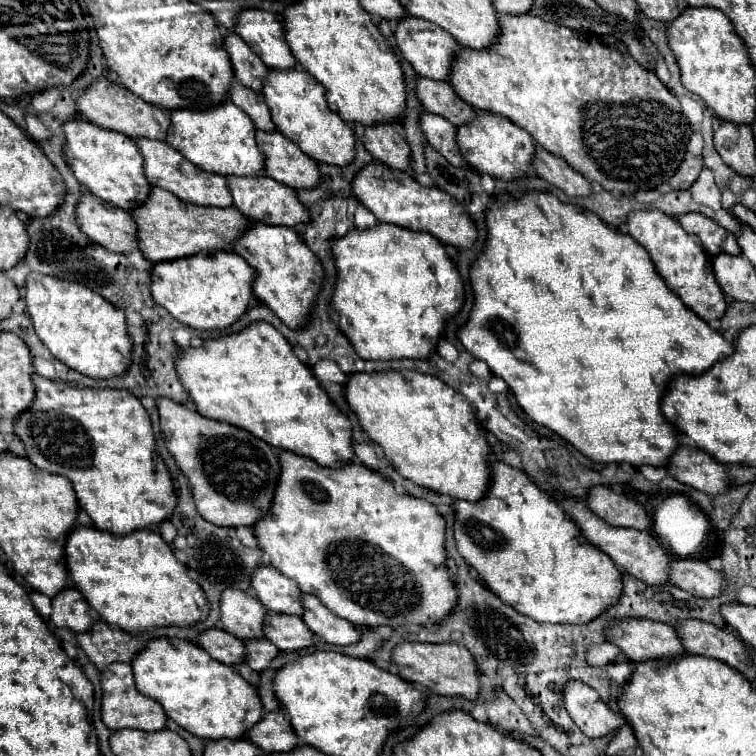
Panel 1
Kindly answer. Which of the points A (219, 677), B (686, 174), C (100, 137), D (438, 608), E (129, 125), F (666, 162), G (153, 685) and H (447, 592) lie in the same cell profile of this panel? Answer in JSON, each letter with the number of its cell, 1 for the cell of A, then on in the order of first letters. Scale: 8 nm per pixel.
{"A":1,"B":2,"C":3,"D":4,"E":5,"F":6,"G":1,"H":4}

